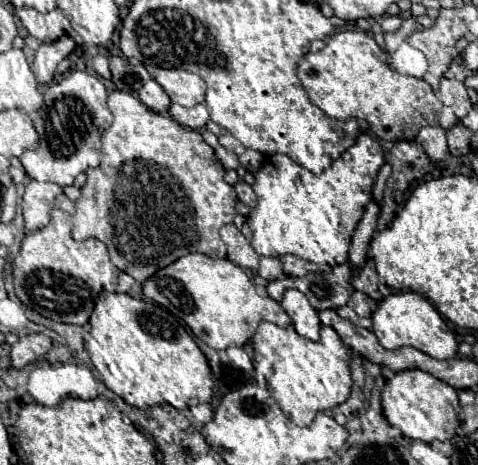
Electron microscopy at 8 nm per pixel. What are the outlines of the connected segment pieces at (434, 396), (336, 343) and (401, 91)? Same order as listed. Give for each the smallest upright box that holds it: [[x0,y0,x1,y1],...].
[[382,369,460,443],[252,321,352,427],[298,29,442,141]]

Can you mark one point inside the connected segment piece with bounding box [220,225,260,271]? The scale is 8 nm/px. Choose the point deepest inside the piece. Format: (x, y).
(240, 252)

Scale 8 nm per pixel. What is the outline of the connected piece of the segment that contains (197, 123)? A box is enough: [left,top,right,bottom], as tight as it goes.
[168,105,206,129]

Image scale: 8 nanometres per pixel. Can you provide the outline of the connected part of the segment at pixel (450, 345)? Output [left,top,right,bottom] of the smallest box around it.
[372,291,458,359]

